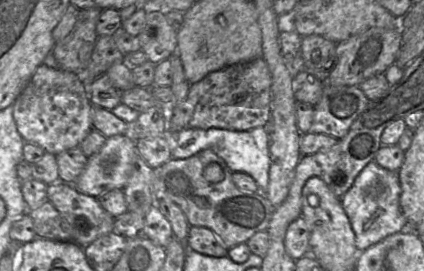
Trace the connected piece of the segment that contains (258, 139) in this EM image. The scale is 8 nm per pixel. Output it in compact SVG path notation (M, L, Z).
M257 127L249 131L231 131L225 129L211 128L211 129L184 129L186 134L179 132L174 139L174 146L181 146L181 142L186 142L186 147L179 147L178 150L173 149L172 158L179 156L186 156L186 159L195 155L196 153L211 149L221 159L232 172L243 172L256 181L259 190L265 191L269 181L270 169L270 154L269 154L269 134L267 127Z

